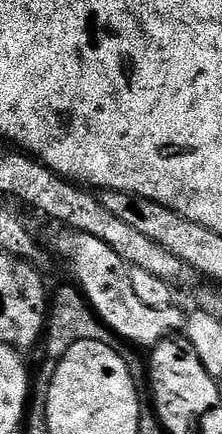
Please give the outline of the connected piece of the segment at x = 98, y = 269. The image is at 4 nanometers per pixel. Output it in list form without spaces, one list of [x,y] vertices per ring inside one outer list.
[[[64,229],[61,232],[56,239],[56,251],[72,266],[77,279],[75,282],[92,304],[92,310],[103,319],[105,328],[113,327],[122,338],[145,349],[151,349],[175,336],[175,331],[185,330],[186,315],[179,311],[179,306],[173,305],[165,311],[159,311],[150,309],[150,305],[142,305],[141,299],[134,293],[134,285],[130,285],[129,264],[120,259],[118,253],[114,253],[114,249],[106,245],[106,241],[90,237],[81,231]]]

